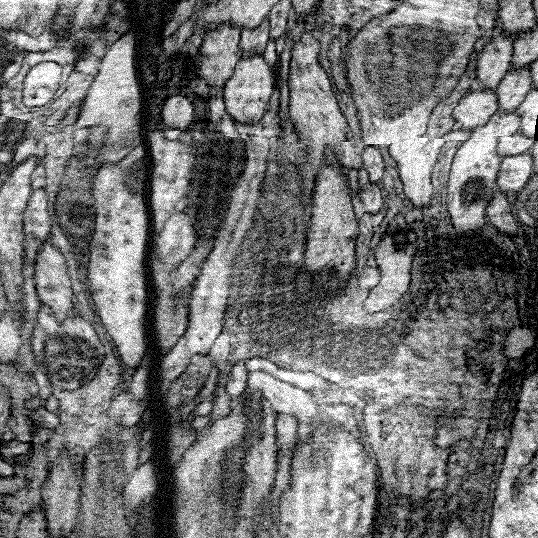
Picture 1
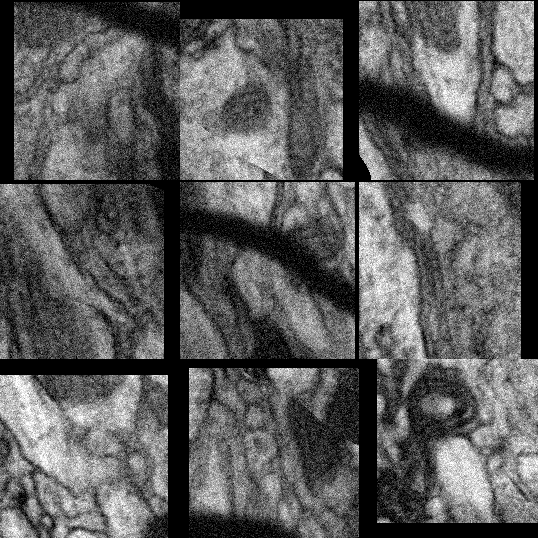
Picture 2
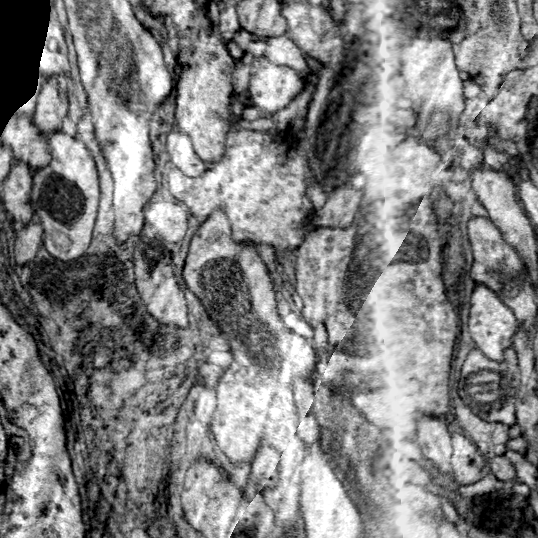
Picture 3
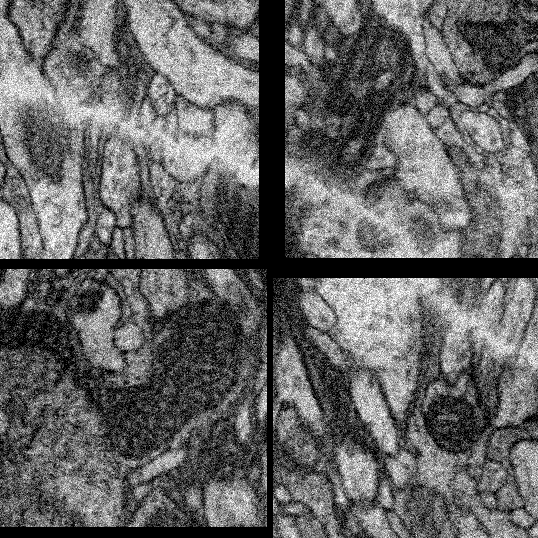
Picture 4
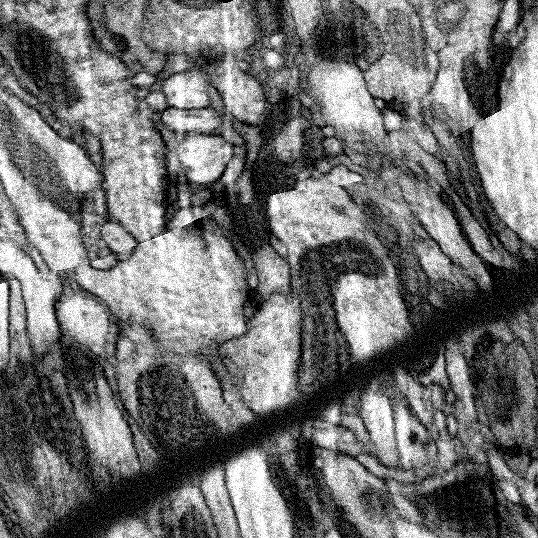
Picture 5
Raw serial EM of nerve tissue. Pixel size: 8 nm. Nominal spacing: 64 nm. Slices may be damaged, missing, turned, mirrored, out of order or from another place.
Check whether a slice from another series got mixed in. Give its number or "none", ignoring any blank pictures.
none

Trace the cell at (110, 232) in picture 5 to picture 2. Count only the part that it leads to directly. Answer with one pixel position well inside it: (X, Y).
(502, 86)

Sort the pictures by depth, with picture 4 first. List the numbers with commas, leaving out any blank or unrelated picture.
4, 1, 2, 3, 5

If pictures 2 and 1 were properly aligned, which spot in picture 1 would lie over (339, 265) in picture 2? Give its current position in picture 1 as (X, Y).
(50, 390)

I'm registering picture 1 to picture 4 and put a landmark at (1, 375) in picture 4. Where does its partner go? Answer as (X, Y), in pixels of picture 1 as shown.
(492, 290)

